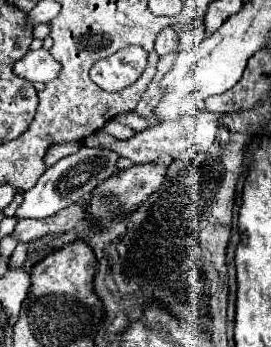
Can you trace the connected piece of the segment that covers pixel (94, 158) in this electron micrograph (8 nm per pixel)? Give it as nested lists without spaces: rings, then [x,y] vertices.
[[[84,145],[80,151],[60,159],[56,165],[52,165],[48,171],[42,173],[42,177],[36,181],[36,185],[24,193],[24,201],[16,209],[16,217],[18,219],[50,217],[58,209],[64,209],[64,207],[72,205],[74,201],[86,199],[102,181],[106,181],[108,177],[118,173],[118,169],[116,169],[118,159],[120,159],[120,155],[106,147],[86,147]]]

